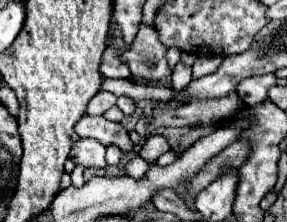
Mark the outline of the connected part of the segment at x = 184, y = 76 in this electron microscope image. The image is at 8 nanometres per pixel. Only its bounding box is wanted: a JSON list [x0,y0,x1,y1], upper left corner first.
[171,61,192,90]

